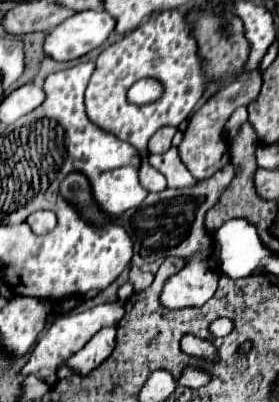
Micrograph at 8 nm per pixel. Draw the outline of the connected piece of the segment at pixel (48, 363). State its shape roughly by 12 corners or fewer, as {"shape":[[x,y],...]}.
{"shape":[[123,303],[59,315],[37,339],[24,376],[43,378],[103,327]]}

